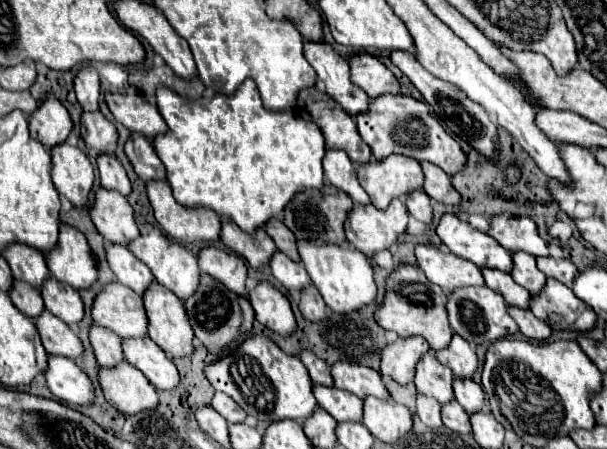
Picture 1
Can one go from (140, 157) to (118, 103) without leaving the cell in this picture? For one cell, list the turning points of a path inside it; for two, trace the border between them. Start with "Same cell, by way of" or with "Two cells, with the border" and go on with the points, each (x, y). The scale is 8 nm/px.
Two cells, with the border (132, 134), (139, 134), (145, 136), (146, 138), (148, 138), (150, 142), (153, 143)

